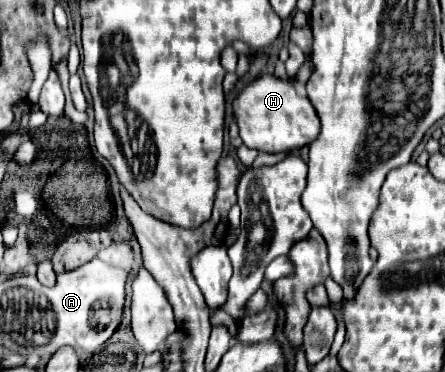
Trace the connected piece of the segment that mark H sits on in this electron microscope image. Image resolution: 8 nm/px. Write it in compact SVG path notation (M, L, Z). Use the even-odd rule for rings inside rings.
M270 74L254 80L236 96L234 114L238 118L240 138L244 144L260 152L292 152L312 144L320 136L320 120L310 100L300 96L294 84Z

